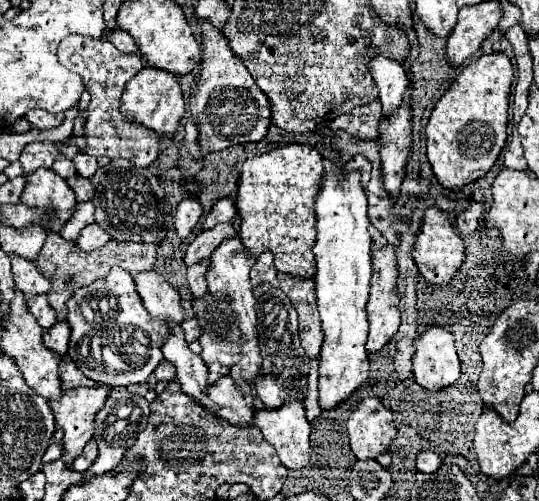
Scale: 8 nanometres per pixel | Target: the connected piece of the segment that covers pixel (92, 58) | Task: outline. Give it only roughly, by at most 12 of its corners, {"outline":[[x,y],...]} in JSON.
{"outline":[[68,35],[56,55],[84,79],[84,153],[140,169],[160,135],[120,115],[144,67],[108,39]]}

